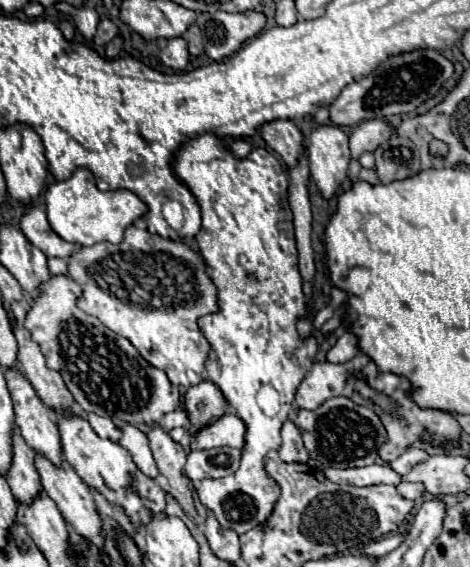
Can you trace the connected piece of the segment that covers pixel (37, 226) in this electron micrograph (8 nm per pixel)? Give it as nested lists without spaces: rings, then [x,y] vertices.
[[[28,207],[22,215],[22,233],[46,255],[46,257],[62,257],[68,259],[74,253],[76,245],[62,241],[46,221],[46,213],[40,207]]]

